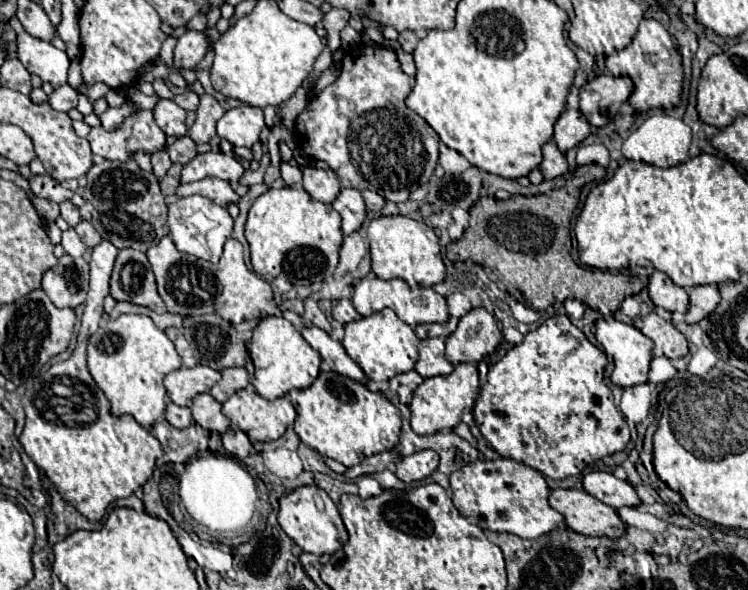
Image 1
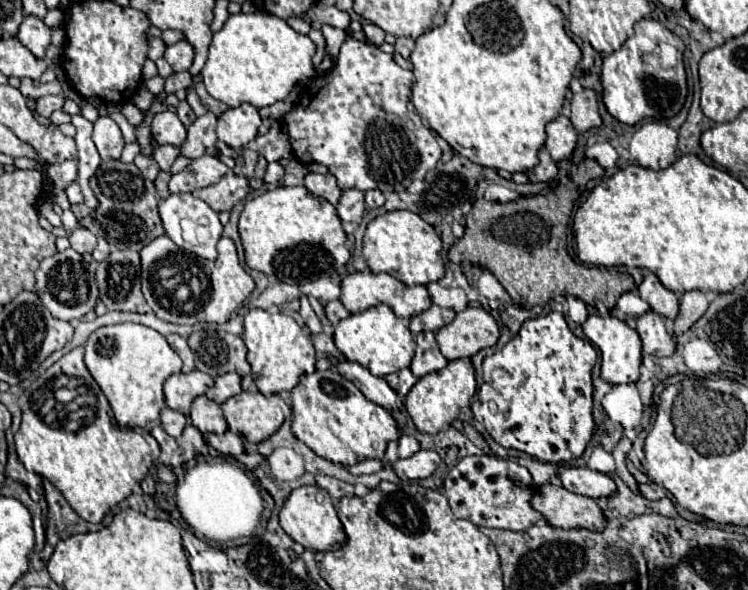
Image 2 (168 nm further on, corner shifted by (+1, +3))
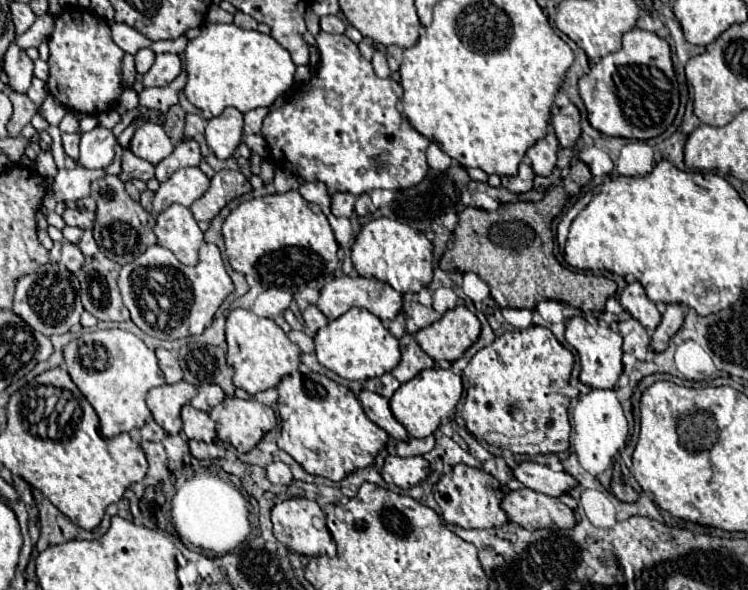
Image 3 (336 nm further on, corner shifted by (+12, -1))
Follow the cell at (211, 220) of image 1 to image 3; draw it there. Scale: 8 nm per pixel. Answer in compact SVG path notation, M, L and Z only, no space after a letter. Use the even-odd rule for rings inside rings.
M174 204L158 214L154 234L158 244L174 252L182 264L196 266L198 248L204 244L204 234L186 206Z

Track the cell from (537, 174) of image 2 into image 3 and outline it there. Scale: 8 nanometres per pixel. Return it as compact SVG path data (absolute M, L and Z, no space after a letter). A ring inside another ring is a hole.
M524 160L518 168L518 174L516 176L502 176L502 186L514 194L524 194L528 190L532 190L532 182L534 182L534 172L530 168L530 162Z

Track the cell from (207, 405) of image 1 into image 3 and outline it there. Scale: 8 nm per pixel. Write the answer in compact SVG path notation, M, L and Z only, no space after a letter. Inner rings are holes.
M186 404L182 408L182 420L184 420L184 434L190 440L200 440L206 444L216 440L216 422L212 422L206 412Z

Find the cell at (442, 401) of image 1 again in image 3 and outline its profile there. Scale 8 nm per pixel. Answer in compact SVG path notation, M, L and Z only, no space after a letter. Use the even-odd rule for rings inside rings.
M428 368L396 390L396 394L390 398L390 410L412 438L426 438L440 426L442 418L454 414L460 396L462 396L462 378L458 374L442 368Z

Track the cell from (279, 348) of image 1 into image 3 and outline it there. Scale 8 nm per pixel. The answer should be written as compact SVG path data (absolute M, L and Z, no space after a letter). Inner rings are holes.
M236 308L226 318L226 344L228 364L234 368L234 386L256 394L274 388L284 376L298 370L300 348L288 340L282 328L268 318L260 318L250 310Z

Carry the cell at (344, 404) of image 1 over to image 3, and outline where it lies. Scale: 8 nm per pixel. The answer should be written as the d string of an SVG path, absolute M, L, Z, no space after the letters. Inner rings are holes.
M294 372L286 376L276 388L278 412L282 420L278 448L290 454L308 474L342 480L358 468L374 464L374 458L386 446L388 434L368 420L362 404L350 388L314 372Z

